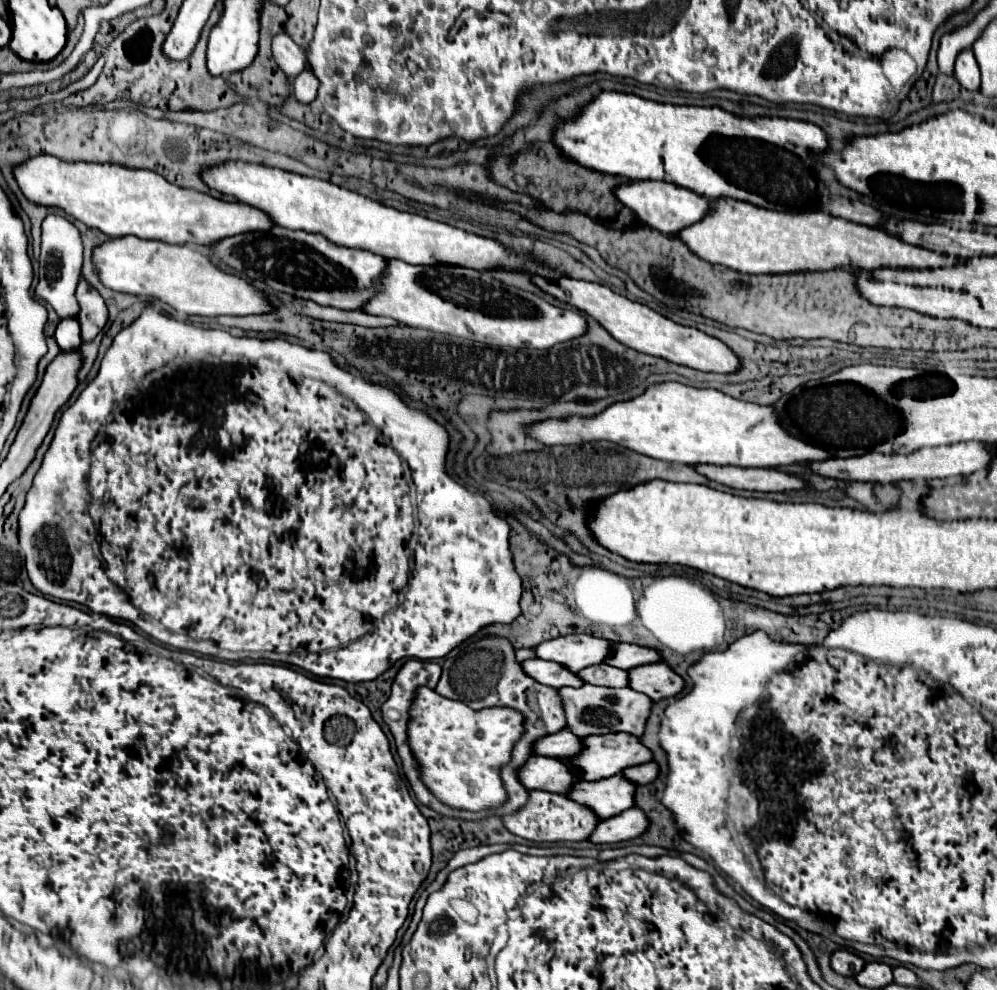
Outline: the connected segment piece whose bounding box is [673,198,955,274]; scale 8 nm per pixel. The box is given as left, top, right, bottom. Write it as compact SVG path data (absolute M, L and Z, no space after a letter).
M731 198L711 200L709 212L681 232L673 234L695 256L709 264L721 264L745 274L799 272L799 270L875 270L879 266L895 268L939 268L951 266L955 260L937 256L931 250L901 242L879 228L855 224L825 212L777 212L759 208L749 202Z

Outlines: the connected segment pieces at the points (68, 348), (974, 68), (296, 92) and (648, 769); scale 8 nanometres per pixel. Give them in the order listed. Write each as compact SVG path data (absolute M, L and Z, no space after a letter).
M67 318L61 320L57 330L55 330L55 340L63 352L73 352L79 350L81 346L81 336L79 336L79 322L77 318Z
M971 50L959 52L957 62L955 62L955 78L967 90L977 90L979 88L979 84L981 84L981 72L979 72L977 60L975 60Z
M305 68L295 80L293 80L293 96L303 102L303 104L311 104L317 98L317 88L319 88L319 80L317 76L311 72L311 68Z
M647 762L647 764L639 764L635 768L627 768L627 772L623 772L629 780L633 780L635 784L649 784L659 776L659 764L657 762Z

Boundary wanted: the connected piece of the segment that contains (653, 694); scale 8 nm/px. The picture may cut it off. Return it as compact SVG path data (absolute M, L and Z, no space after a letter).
M665 662L631 668L629 674L631 674L629 686L635 688L637 692L647 694L653 702L677 696L685 686L685 680Z

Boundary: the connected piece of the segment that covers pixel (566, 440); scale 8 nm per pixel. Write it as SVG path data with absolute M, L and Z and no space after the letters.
M679 382L651 384L641 396L615 402L595 416L547 418L525 426L527 436L545 446L571 446L585 442L607 440L633 452L679 464L717 464L743 468L775 468L785 464L805 464L825 460L831 454L815 448L779 428L775 412L769 406L759 406L735 400L713 388L693 388Z

